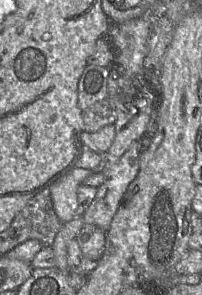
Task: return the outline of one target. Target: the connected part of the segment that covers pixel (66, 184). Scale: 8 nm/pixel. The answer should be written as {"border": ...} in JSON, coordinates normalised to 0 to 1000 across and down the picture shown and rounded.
{"border":[[[366,569],[248,631],[262,708],[307,756],[351,749],[386,705],[381,644],[411,614],[470,586],[460,576]]]}

